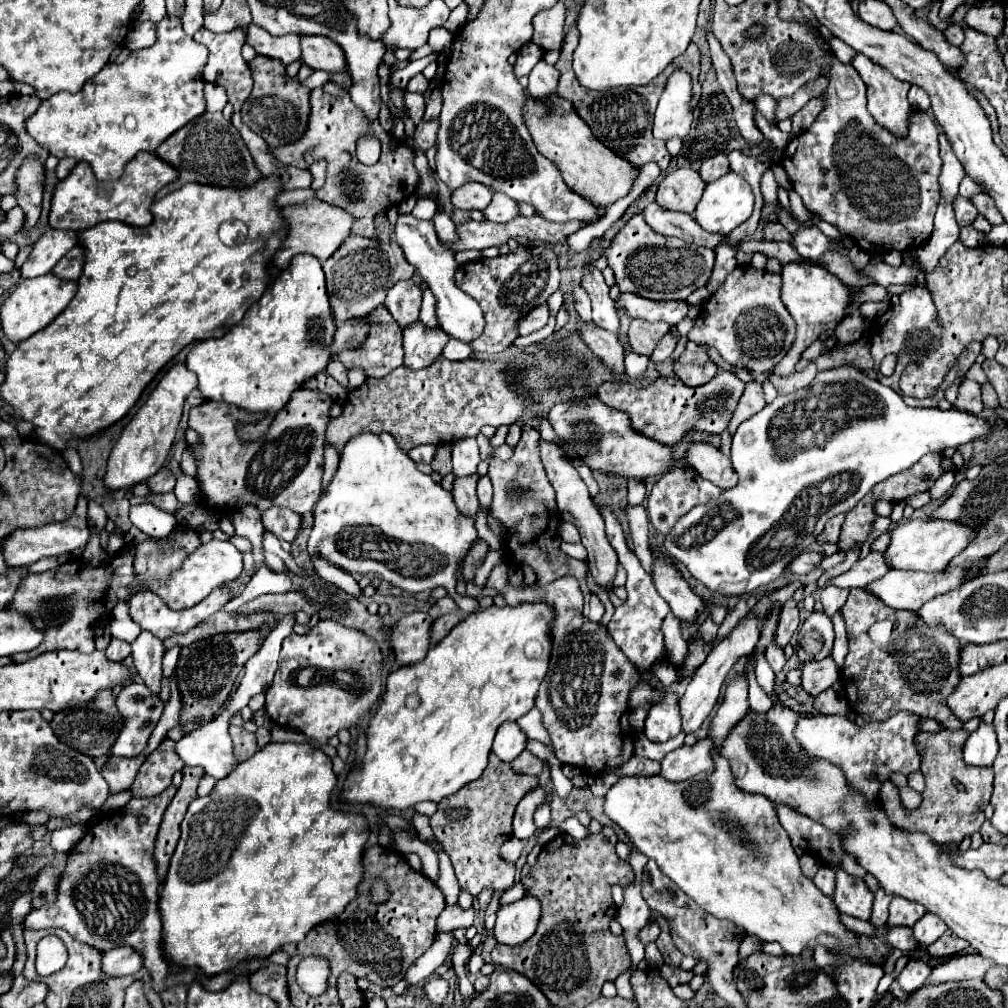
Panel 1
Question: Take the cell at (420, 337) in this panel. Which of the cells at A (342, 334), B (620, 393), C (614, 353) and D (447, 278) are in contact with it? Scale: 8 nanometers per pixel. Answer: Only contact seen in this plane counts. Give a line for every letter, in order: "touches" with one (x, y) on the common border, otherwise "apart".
A: apart
B: apart
C: apart
D: touches (445, 332)

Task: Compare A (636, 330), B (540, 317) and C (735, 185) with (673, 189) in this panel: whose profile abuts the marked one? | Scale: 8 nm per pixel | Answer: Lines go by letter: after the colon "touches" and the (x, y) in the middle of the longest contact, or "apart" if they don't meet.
A: apart
B: apart
C: touches (699, 199)

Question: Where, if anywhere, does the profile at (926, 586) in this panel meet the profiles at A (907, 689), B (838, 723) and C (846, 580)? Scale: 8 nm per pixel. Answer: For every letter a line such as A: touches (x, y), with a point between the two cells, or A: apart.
A: touches (878, 599)
B: apart
C: touches (877, 579)

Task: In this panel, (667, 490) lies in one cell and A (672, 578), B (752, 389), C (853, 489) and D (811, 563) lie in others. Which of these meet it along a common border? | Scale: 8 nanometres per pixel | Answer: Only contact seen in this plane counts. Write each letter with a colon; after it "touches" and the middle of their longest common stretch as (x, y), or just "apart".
A: apart
B: apart
C: touches (689, 510)
D: apart

